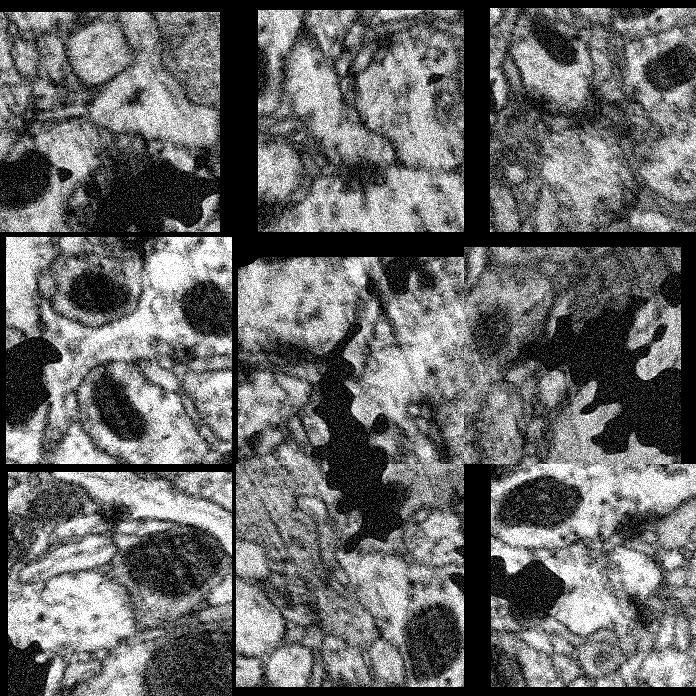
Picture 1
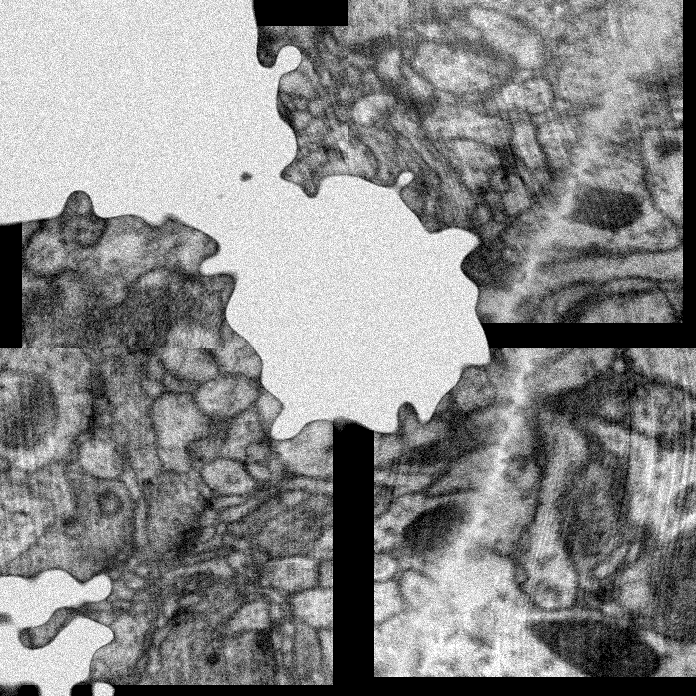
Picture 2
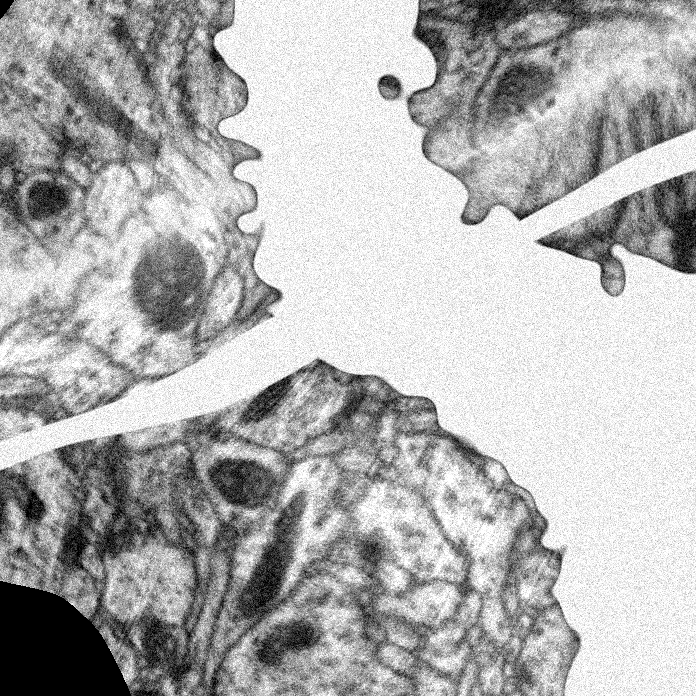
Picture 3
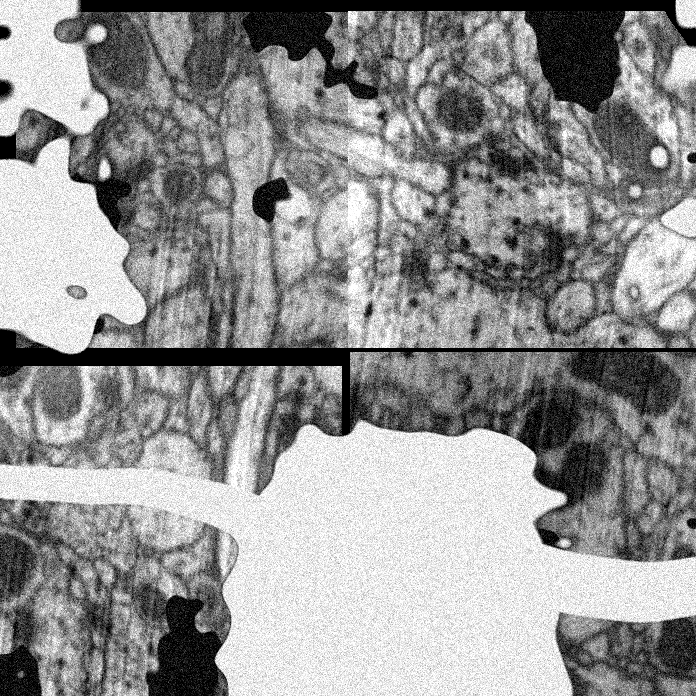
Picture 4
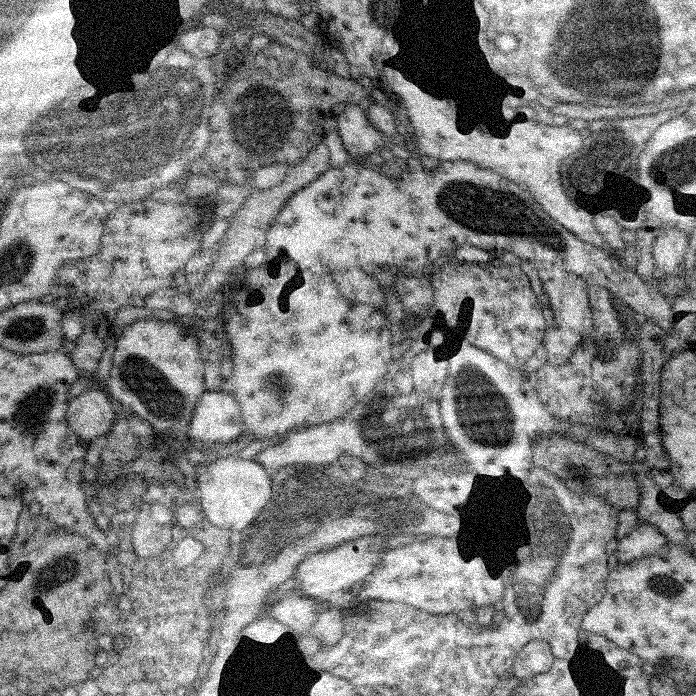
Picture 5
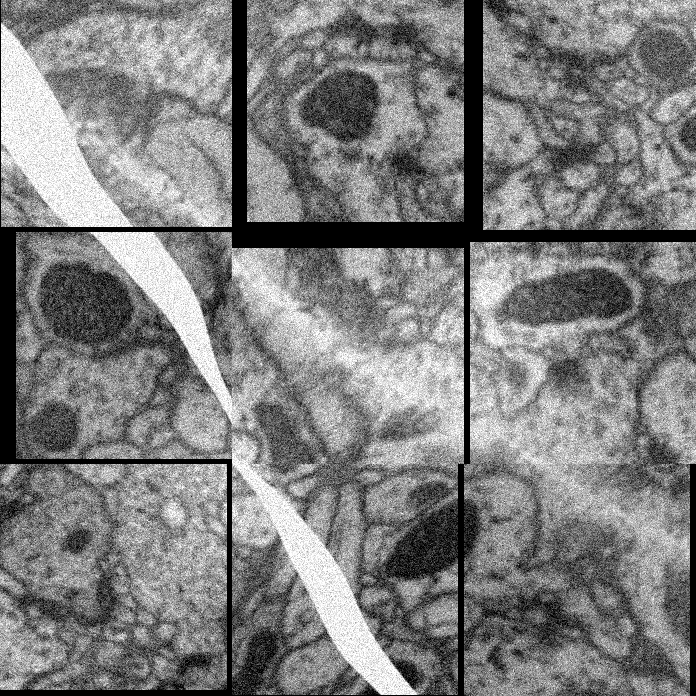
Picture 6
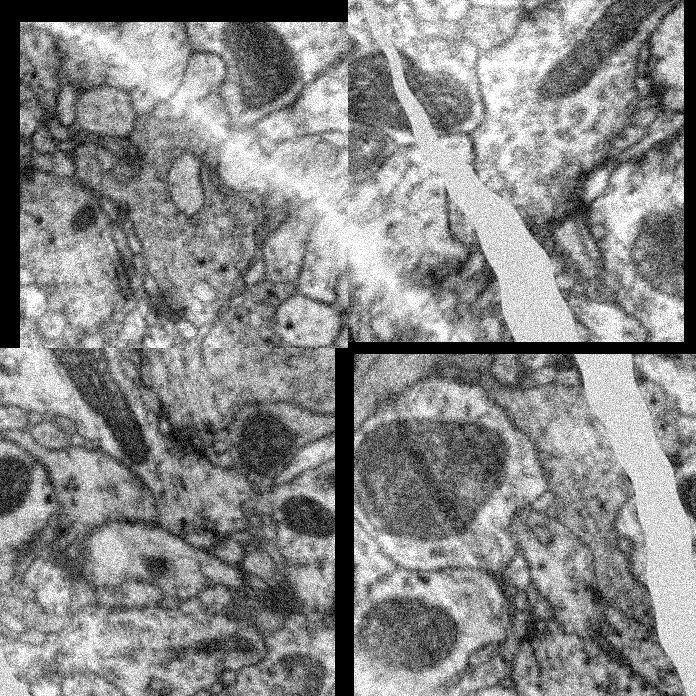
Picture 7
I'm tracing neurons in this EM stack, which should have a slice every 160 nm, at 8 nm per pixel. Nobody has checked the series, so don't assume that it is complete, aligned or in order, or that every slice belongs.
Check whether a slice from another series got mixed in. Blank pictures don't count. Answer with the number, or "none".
4

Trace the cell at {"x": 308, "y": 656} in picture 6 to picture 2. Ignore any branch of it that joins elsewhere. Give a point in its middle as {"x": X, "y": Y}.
{"x": 326, "y": 607}

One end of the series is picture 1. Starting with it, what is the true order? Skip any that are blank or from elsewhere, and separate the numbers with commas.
1, 5, 7, 6, 3, 2

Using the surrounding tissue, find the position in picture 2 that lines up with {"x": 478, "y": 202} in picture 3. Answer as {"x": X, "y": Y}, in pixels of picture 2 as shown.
{"x": 186, "y": 342}

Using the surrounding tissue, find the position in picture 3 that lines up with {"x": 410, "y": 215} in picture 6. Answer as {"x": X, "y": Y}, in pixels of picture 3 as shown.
{"x": 422, "y": 424}

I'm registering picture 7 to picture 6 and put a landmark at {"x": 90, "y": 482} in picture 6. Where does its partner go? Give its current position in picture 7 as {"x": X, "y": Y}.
{"x": 114, "y": 141}

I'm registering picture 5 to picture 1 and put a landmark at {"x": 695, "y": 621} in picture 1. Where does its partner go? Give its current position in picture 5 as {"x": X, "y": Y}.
{"x": 346, "y": 49}

